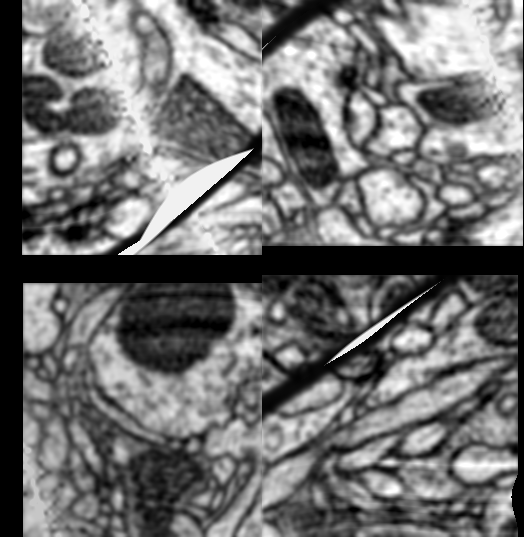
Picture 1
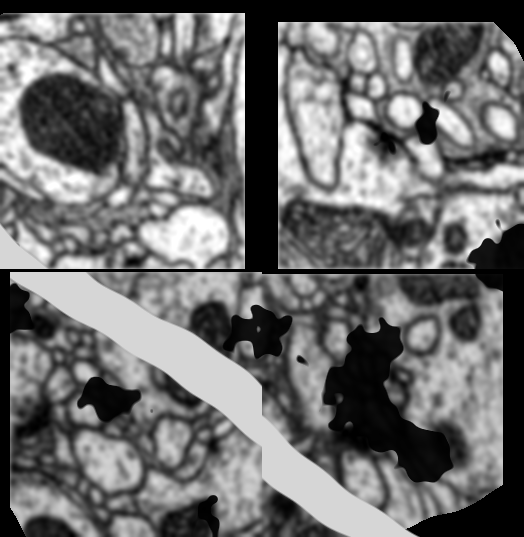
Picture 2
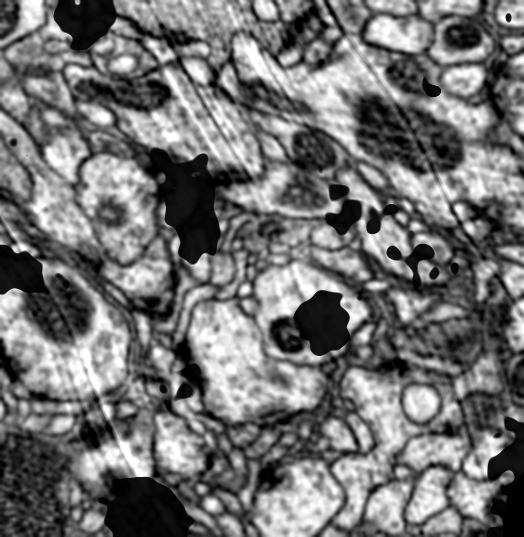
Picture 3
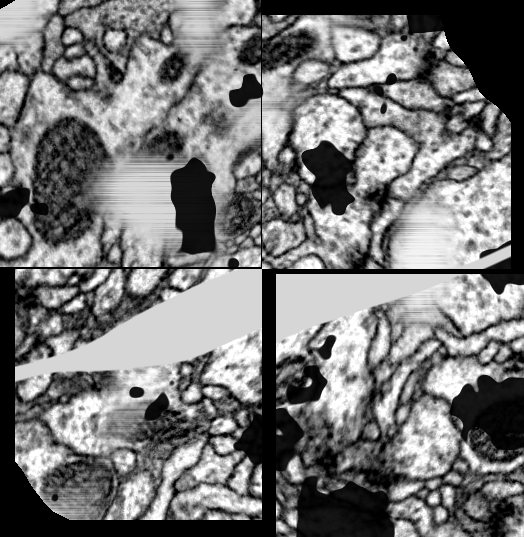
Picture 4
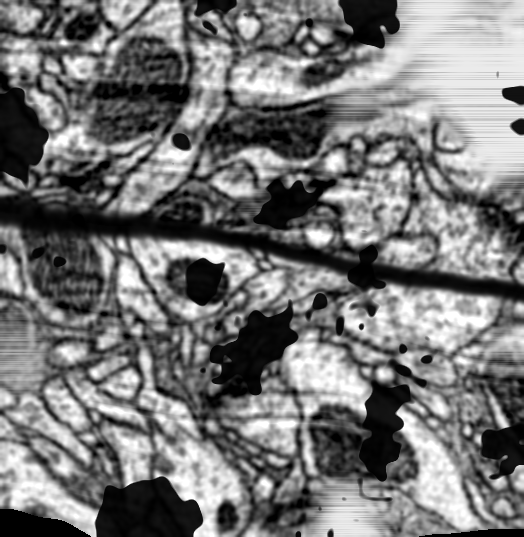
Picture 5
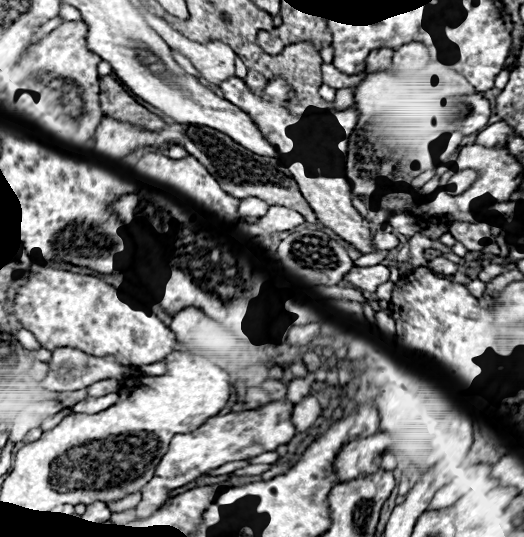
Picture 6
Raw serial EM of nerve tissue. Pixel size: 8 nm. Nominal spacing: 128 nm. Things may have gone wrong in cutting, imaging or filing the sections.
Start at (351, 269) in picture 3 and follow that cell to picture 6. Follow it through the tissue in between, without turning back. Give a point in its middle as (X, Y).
(367, 278)

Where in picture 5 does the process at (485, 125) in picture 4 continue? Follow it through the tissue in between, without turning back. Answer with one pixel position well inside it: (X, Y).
(523, 272)

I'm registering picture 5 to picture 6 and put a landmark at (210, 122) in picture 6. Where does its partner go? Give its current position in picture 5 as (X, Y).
(326, 91)

